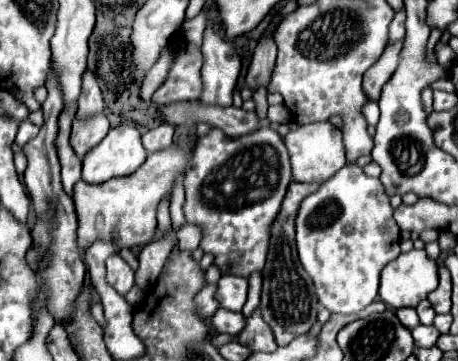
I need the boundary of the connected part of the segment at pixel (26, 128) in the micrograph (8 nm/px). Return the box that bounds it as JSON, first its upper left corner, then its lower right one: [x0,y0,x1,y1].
[16,120,38,146]

